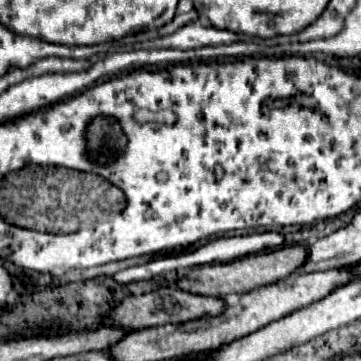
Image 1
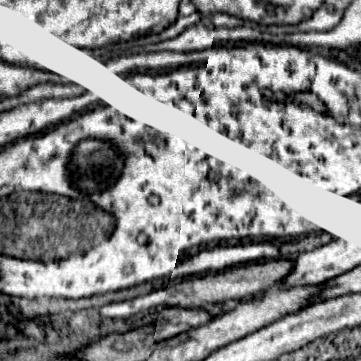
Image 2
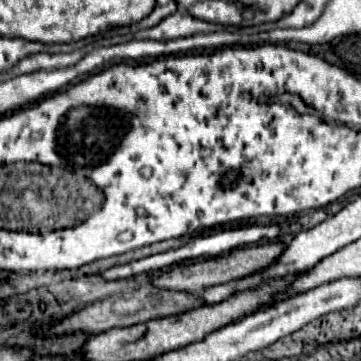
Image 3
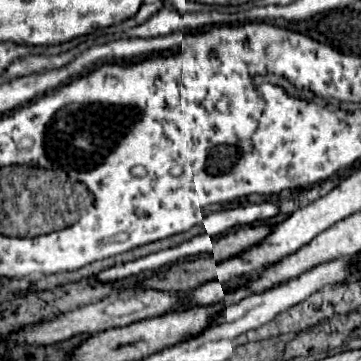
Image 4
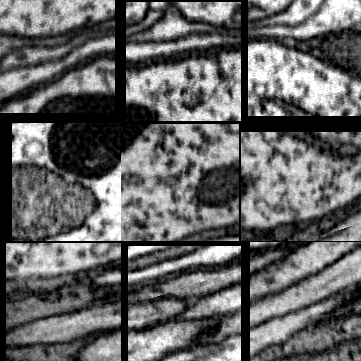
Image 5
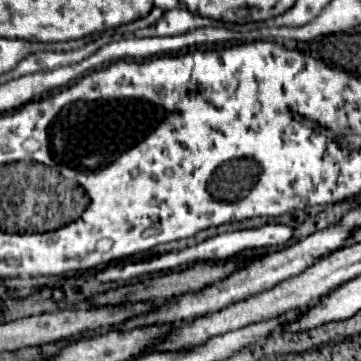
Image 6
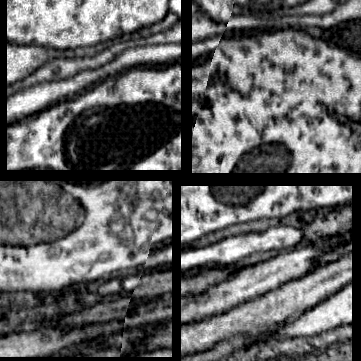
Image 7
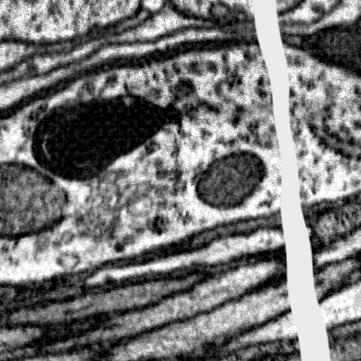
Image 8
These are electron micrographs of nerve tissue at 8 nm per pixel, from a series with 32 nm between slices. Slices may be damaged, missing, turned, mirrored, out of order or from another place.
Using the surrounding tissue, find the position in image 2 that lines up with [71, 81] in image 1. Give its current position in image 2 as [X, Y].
[61, 108]

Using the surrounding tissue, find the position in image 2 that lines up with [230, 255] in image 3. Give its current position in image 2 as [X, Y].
[234, 272]

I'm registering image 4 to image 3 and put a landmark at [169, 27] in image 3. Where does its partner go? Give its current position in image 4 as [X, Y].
[157, 25]

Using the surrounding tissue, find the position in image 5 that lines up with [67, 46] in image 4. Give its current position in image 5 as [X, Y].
[63, 39]

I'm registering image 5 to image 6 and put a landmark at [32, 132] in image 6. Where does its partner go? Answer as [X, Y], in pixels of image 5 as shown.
[34, 137]

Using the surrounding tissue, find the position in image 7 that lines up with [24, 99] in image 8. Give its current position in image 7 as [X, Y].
[50, 103]

